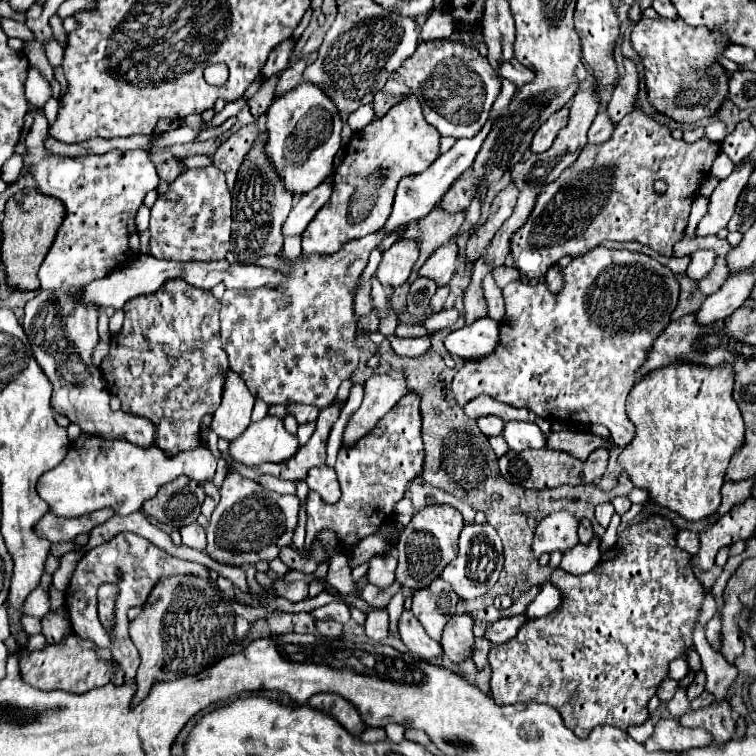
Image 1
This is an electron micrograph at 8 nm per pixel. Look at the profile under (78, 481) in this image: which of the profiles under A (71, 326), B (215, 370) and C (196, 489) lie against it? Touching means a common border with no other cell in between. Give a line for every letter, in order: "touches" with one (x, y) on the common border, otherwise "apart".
A: touches (118, 439)
B: touches (177, 453)
C: touches (167, 483)

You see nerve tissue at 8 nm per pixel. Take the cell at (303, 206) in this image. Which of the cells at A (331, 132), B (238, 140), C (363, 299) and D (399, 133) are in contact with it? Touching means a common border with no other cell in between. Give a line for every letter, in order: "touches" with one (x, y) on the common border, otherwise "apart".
A: touches (316, 186)
B: apart
C: apart
D: touches (323, 205)

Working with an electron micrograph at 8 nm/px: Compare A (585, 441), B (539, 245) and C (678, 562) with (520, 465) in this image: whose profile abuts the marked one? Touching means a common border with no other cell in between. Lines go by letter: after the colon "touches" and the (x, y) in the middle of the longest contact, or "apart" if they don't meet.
A: touches (574, 455)
B: apart
C: apart

